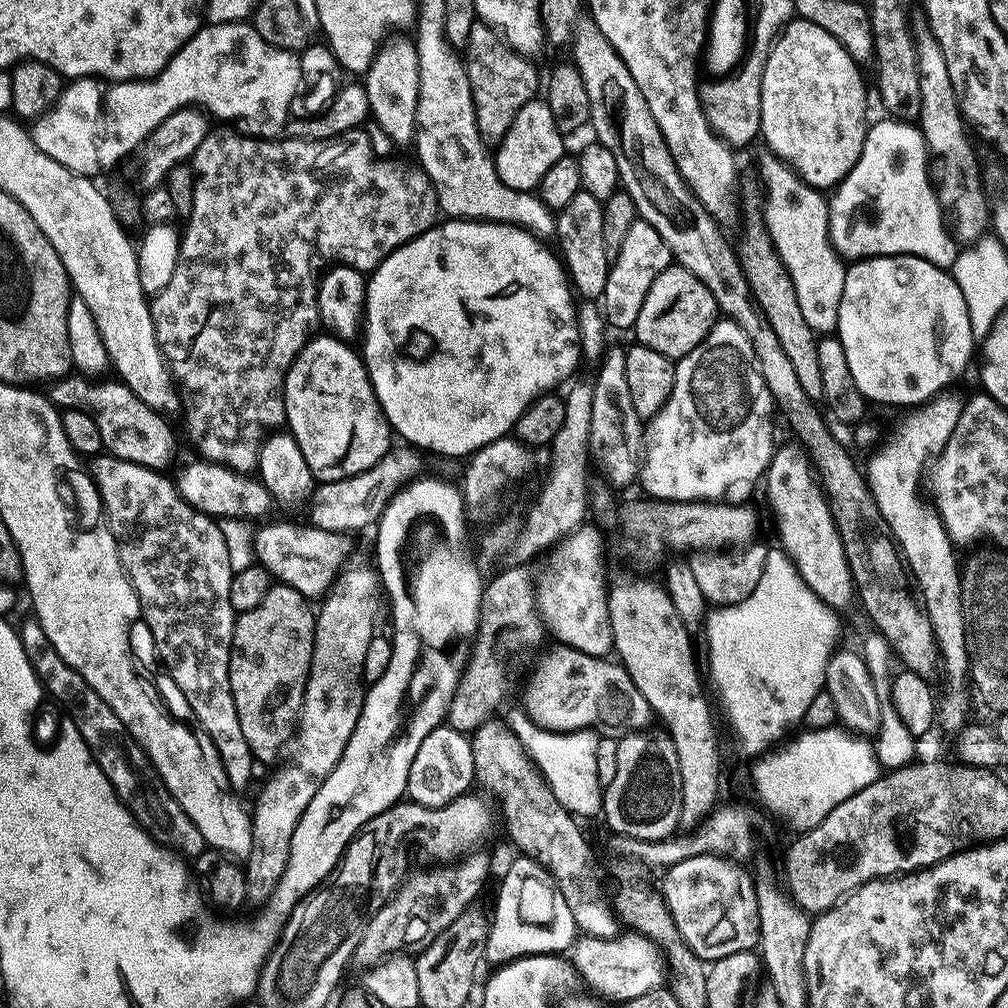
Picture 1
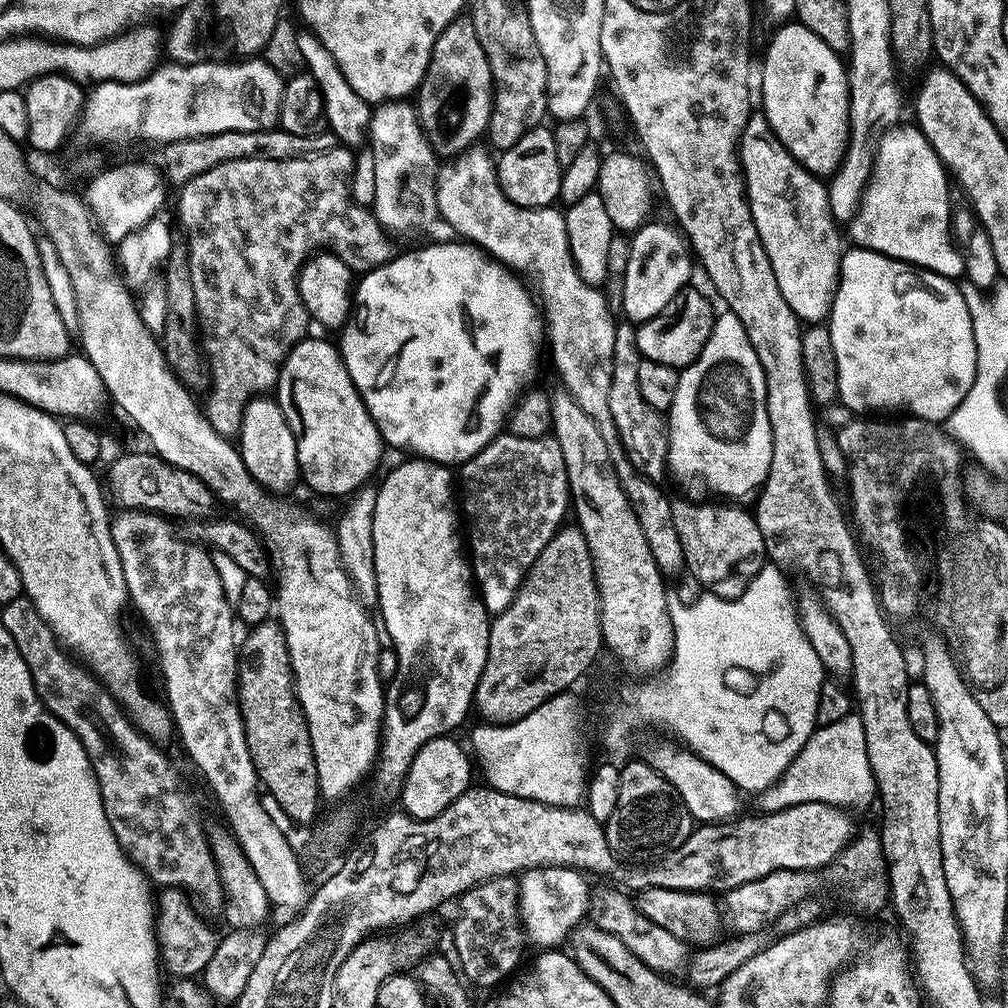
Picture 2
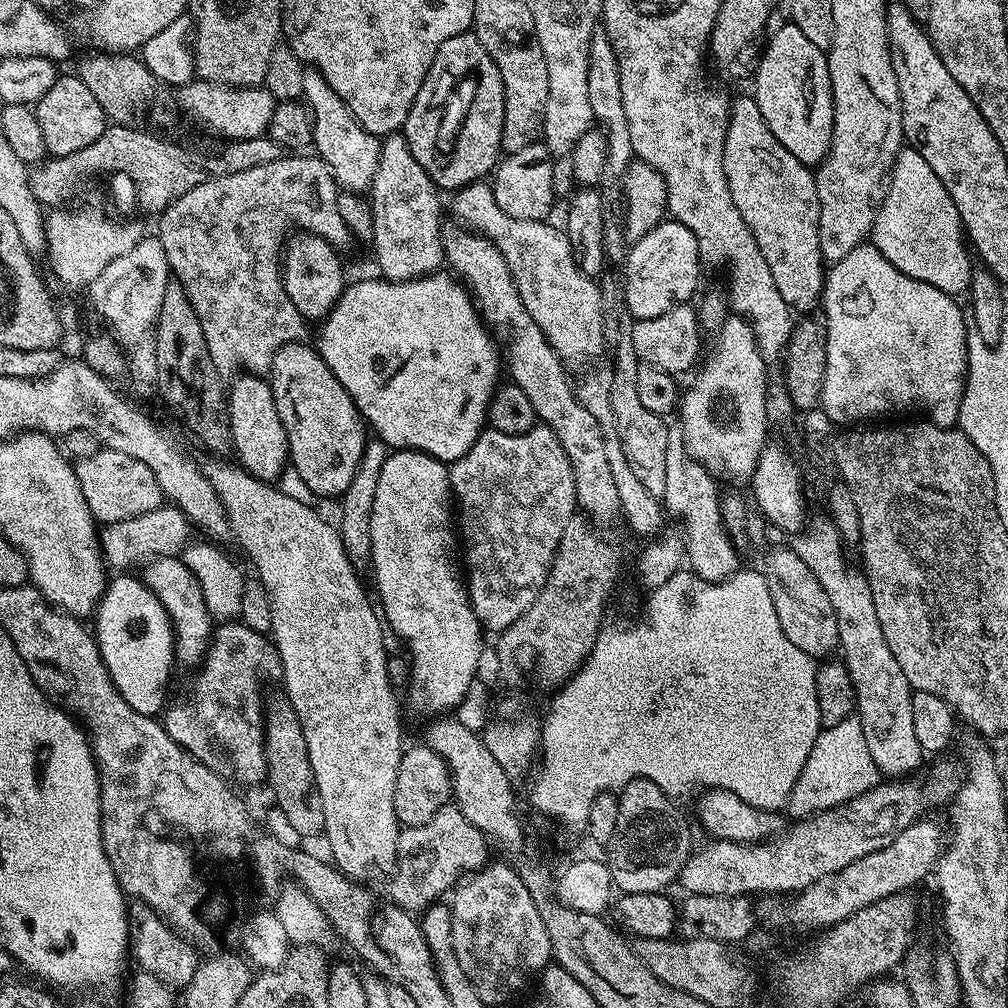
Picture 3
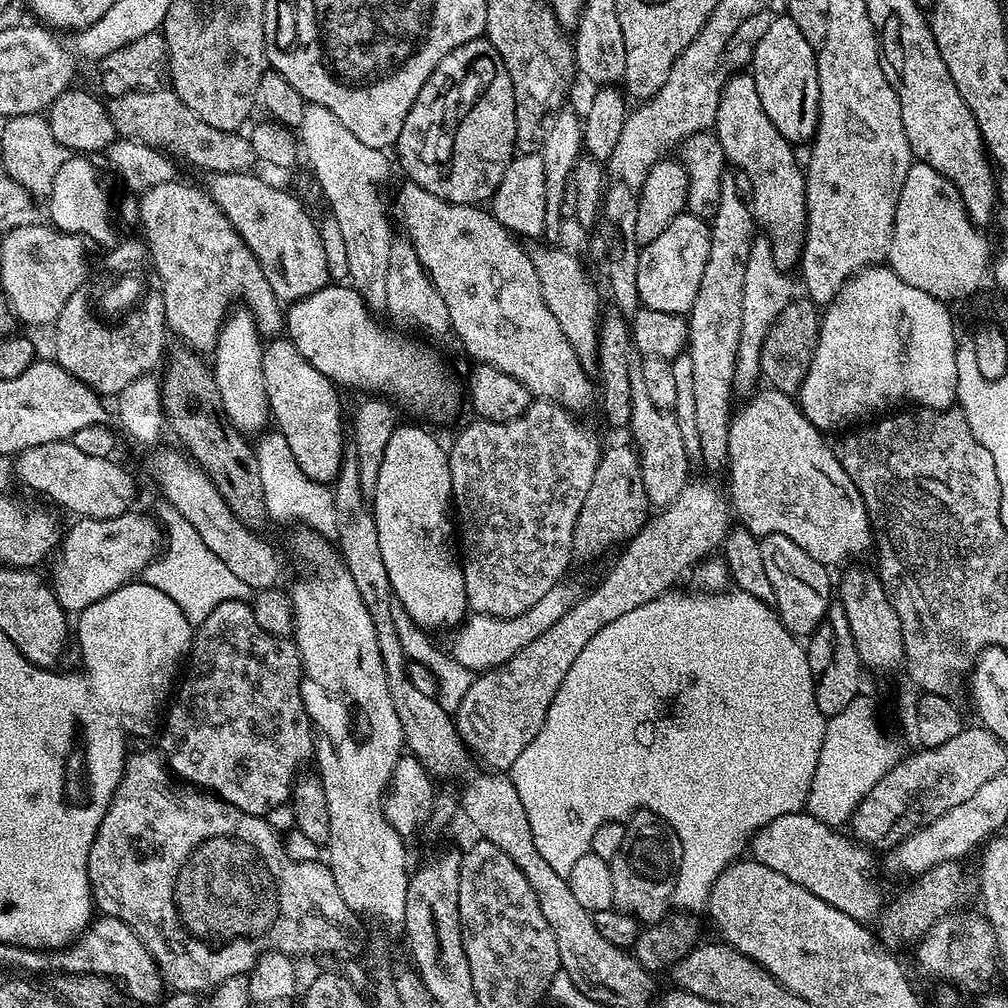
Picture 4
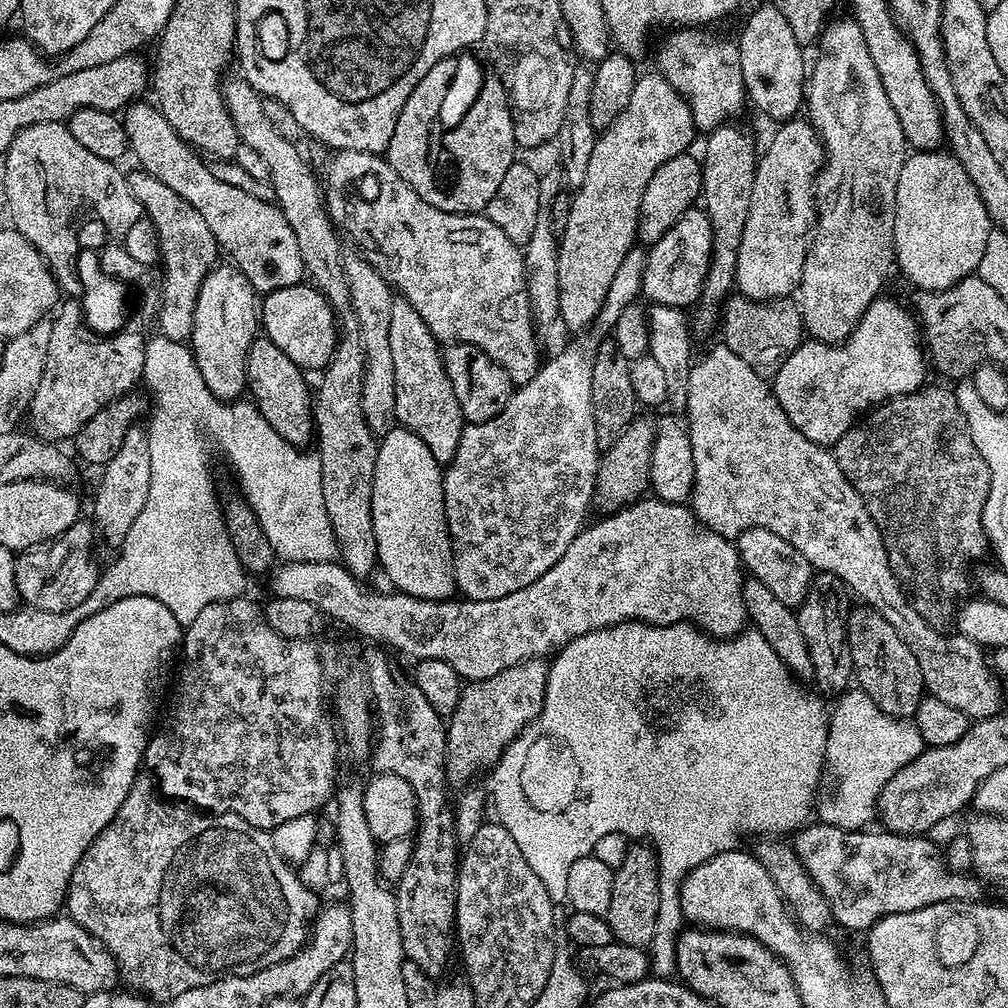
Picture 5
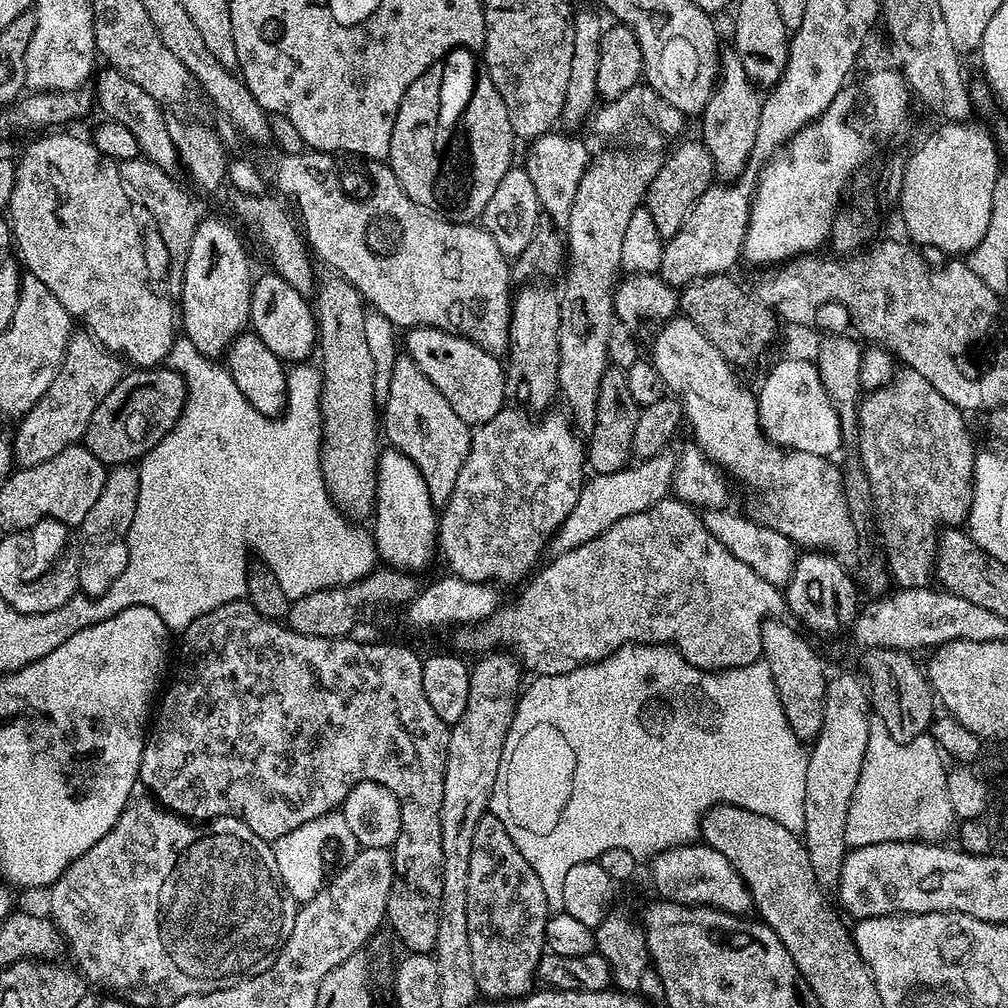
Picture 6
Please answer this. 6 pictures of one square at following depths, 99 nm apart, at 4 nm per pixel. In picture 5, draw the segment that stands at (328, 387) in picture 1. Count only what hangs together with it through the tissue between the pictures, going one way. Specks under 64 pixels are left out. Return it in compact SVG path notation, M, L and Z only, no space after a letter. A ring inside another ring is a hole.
M263 334L257 335L256 341L248 351L248 382L246 388L250 393L251 403L256 405L257 410L262 414L262 418L266 418L266 422L270 422L270 426L286 442L297 446L304 446L304 443L307 440L309 443L314 436L314 400L310 395L310 388L308 392L308 384L304 381L304 376L305 373L302 369L294 362L290 362L290 358L286 358L286 354L282 354L282 350L278 350L278 346L274 346L274 342L270 342L268 337Z

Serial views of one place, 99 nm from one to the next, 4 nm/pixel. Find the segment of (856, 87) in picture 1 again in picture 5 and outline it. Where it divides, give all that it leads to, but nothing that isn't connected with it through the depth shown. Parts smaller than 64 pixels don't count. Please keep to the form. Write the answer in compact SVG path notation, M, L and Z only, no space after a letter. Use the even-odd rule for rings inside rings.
M764 2L748 16L744 29L738 35L742 78L747 99L756 103L760 112L765 112L775 122L793 119L801 111L806 100L806 68L804 72L805 49L794 38L782 10L770 2Z

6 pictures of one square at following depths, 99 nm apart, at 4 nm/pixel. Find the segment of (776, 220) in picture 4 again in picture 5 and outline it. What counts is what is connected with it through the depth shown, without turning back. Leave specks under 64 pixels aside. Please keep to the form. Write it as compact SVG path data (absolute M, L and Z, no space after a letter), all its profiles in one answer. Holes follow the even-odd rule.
M680 26L667 33L668 41L660 52L658 71L669 84L684 95L697 129L707 134L727 124L746 105L740 45L735 39L719 40L696 26Z

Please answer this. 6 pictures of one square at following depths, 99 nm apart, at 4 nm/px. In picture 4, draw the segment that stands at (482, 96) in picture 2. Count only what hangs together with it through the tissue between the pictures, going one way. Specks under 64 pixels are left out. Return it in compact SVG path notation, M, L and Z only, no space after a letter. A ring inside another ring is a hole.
M498 64L498 74L492 88L492 100L496 100L496 108L464 108L458 120L452 120L450 128L438 128L436 156L434 168L438 172L440 182L424 178L424 162L422 158L401 158L399 167L411 183L422 186L422 190L430 190L438 198L451 204L483 205L491 201L496 192L498 182L502 182L502 174L506 174L506 166L510 166L513 156L517 155L516 146L516 103L514 102L514 86L510 82L510 74L504 64ZM440 138L450 138L448 152L440 152Z

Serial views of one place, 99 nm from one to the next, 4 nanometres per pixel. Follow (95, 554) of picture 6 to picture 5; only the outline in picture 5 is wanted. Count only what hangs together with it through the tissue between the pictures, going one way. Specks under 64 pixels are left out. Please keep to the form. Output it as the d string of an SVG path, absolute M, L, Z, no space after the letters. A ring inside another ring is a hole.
M135 424L128 428L117 453L101 469L102 476L96 488L92 508L95 518L93 521L99 530L101 541L103 538L112 550L118 550L124 544L130 526L134 524L143 503L146 502L150 488L150 462L153 458L147 431L141 425Z

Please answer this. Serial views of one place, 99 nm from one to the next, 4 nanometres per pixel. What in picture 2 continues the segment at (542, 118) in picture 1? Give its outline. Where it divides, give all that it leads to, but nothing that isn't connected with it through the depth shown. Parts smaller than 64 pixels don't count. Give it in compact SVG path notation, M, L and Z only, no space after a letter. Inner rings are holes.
M529 127L527 132L514 142L514 146L503 149L499 153L499 158L495 161L496 174L506 198L510 202L516 203L520 207L553 207L560 199L560 174L562 171L561 164L558 160L557 151L555 150L554 138L552 137L553 129Z

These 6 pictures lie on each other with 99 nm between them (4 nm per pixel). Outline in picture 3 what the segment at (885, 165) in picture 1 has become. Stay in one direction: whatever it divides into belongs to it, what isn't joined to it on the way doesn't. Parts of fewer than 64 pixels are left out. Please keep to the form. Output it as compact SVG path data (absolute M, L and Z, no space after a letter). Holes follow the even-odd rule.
M911 146L901 147L896 156L884 198L872 223L870 243L893 266L912 278L930 282L949 294L969 291L974 265L968 261L969 249L958 206L954 206L954 198L950 198L938 174L930 170L926 158Z

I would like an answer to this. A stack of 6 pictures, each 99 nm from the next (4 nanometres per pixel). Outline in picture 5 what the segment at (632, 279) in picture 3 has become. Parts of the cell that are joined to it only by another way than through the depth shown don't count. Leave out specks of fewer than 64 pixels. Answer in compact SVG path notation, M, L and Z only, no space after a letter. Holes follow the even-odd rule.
M693 206L658 238L658 242L651 245L646 252L646 270L644 271L643 295L649 296L652 304L665 304L675 308L691 309L697 303L702 294L702 286L706 278L706 272L712 258L712 223L708 220L708 214L703 207Z

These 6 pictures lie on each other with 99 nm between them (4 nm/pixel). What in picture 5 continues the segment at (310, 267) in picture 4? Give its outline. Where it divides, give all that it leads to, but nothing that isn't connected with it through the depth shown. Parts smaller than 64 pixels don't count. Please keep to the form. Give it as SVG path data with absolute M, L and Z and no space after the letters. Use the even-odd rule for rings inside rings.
M141 98L125 107L122 112L124 129L128 135L131 155L136 155L136 160L143 171L149 172L158 182L170 186L178 198L186 198L202 218L206 218L206 226L210 226L210 234L214 234L217 245L228 251L227 259L244 275L250 282L252 289L258 294L267 294L274 290L282 290L282 286L294 286L305 279L302 250L298 248L298 238L294 236L294 230L290 230L290 222L281 214L279 207L273 201L255 197L246 190L238 189L227 182L220 182L214 178L211 167L202 159L201 153L192 145L185 142L166 122L159 107L155 103Z

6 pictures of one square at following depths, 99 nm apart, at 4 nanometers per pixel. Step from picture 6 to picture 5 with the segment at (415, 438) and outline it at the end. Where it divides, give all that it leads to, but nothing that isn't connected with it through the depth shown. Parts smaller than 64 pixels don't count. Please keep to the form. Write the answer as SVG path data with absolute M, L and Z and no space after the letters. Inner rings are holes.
M403 298L393 299L390 306L390 354L394 361L396 424L418 434L418 438L426 442L430 454L446 466L454 458L466 421L458 406L458 398L454 398L454 386L450 386L450 378L444 369L442 348L436 335L426 322L422 322L418 310Z

